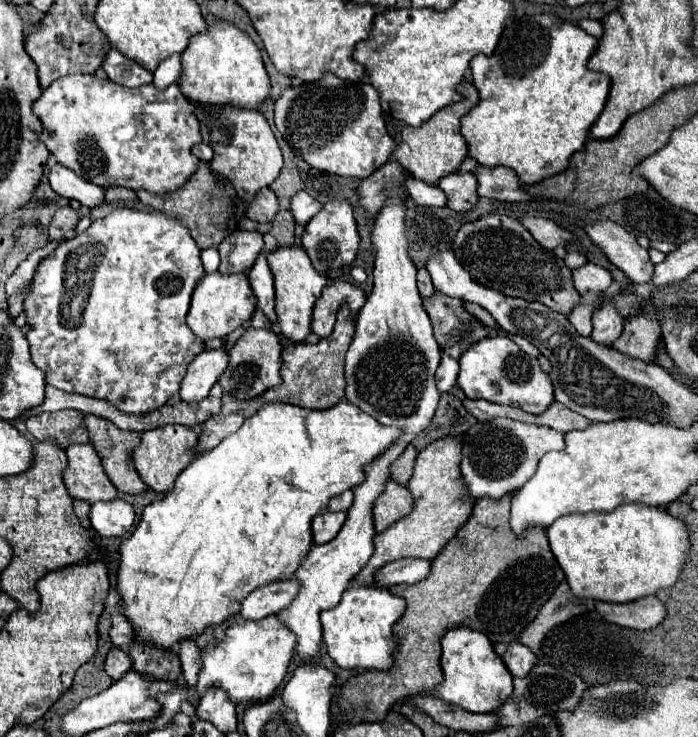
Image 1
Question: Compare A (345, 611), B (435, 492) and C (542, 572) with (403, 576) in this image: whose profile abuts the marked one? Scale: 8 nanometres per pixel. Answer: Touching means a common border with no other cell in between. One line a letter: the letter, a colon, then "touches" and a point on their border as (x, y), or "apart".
A: touches (380, 586)
B: touches (398, 560)
C: touches (413, 583)

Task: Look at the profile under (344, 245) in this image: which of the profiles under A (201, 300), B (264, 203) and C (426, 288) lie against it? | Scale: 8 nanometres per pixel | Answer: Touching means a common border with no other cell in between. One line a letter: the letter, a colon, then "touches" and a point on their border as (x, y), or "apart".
A: apart
B: apart
C: apart

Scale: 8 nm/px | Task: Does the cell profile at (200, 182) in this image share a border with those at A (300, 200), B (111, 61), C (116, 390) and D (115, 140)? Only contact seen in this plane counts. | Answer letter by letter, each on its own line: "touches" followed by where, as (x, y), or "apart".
A: apart
B: apart
C: touches (180, 223)
D: touches (171, 191)

